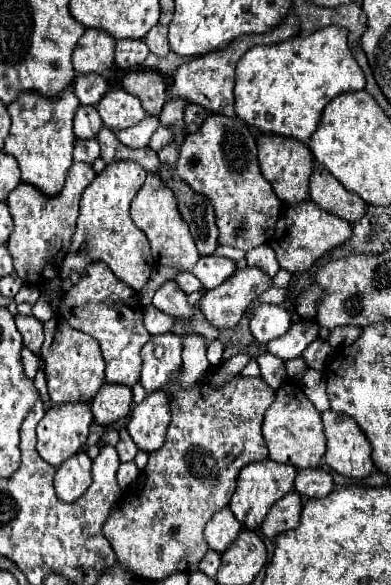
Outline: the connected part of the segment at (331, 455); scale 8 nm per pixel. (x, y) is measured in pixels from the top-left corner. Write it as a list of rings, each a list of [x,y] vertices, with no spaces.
[[[327,410],[321,414],[327,452],[325,462],[341,476],[347,478],[365,478],[373,470],[371,446],[353,418],[347,414],[337,414]]]

